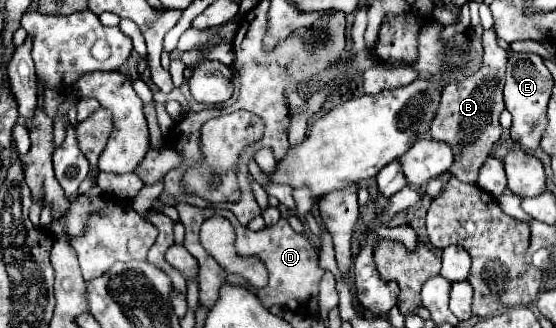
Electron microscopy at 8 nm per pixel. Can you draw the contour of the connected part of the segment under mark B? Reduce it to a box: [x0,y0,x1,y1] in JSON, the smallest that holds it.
[432,26,508,182]

